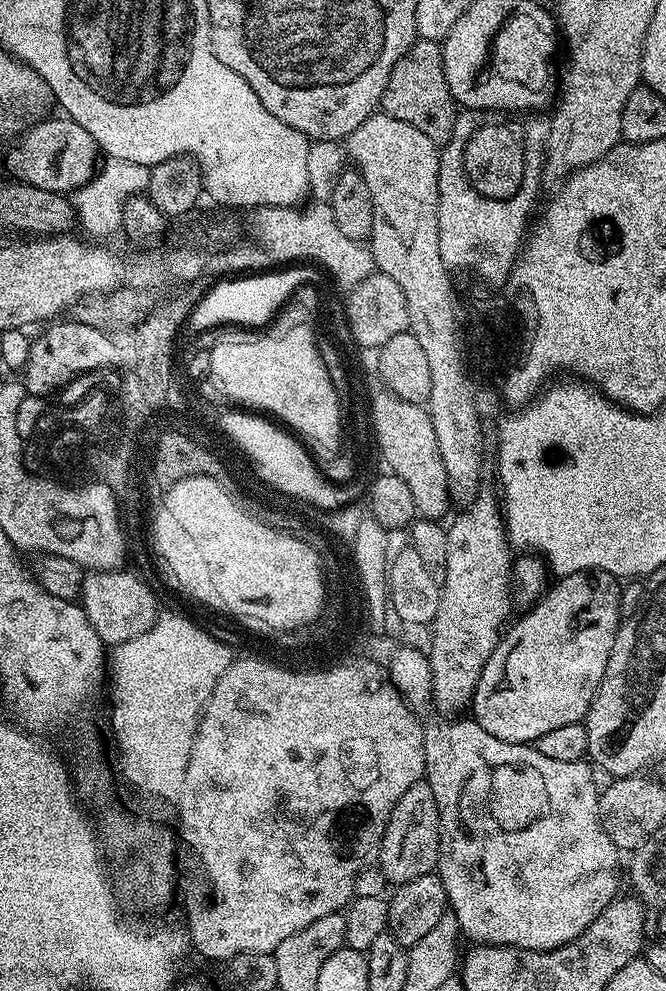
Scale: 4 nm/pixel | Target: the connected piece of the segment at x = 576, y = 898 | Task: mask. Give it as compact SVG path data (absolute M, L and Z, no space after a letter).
M440 718L430 723L424 730L424 774L430 790L434 790L434 802L438 802L438 818L440 819L440 863L438 875L448 895L450 912L460 923L460 931L465 937L472 939L473 945L497 944L498 946L514 946L522 950L542 950L549 952L558 946L566 946L582 934L606 910L606 906L618 895L616 889L616 871L620 868L621 849L610 842L606 830L602 830L598 818L598 784L592 777L594 768L584 760L574 762L558 762L554 758L546 758L546 754L538 754L532 744L511 744L502 738L494 738L494 734L486 734L482 726L474 718Z

